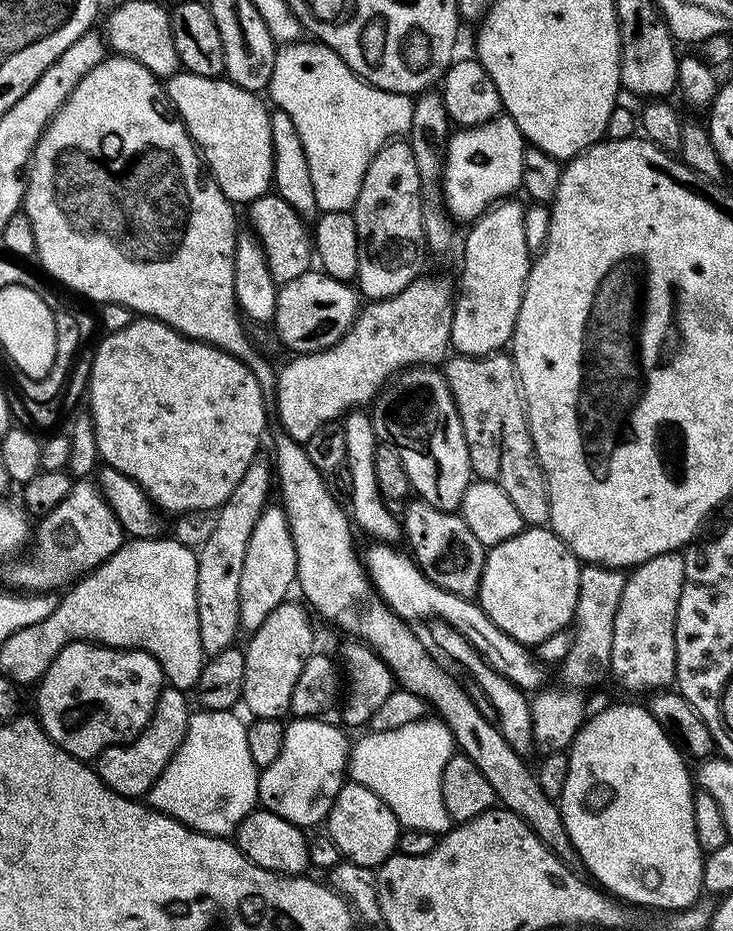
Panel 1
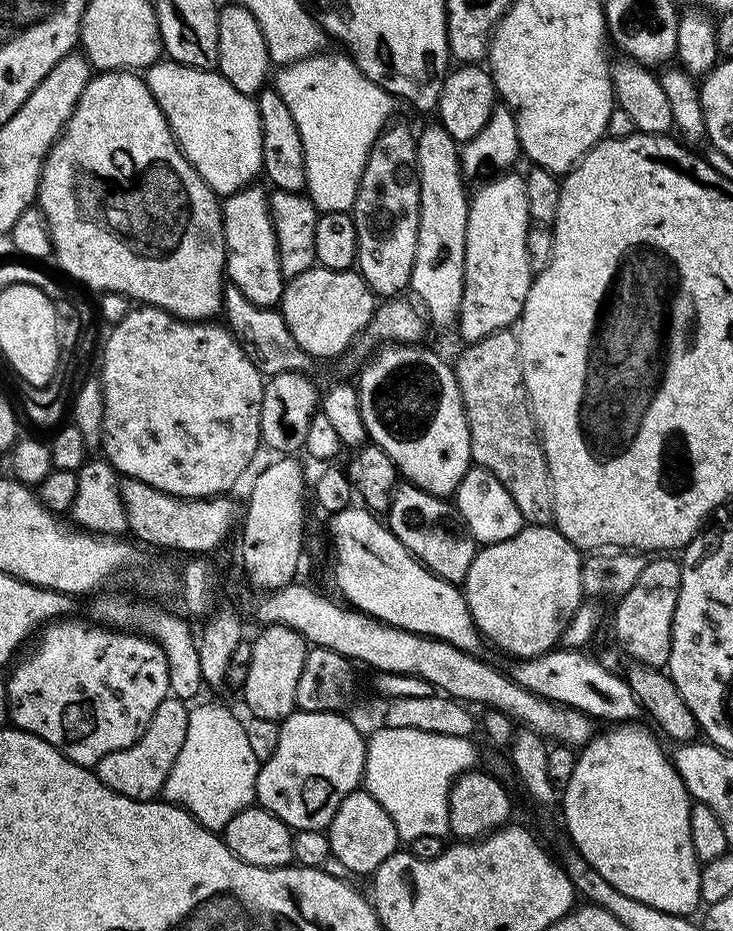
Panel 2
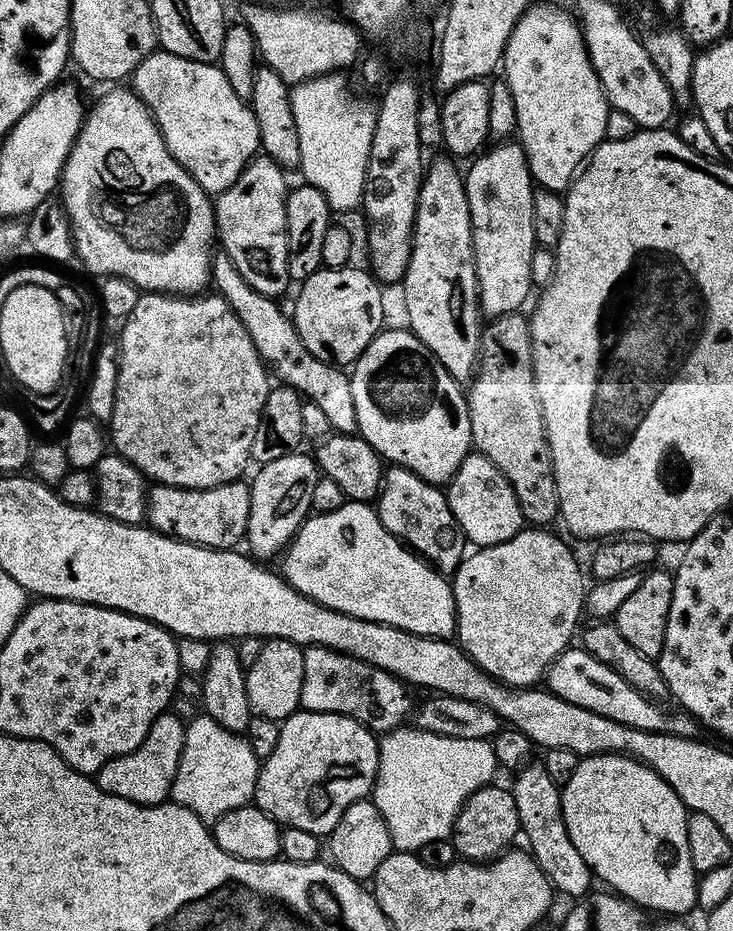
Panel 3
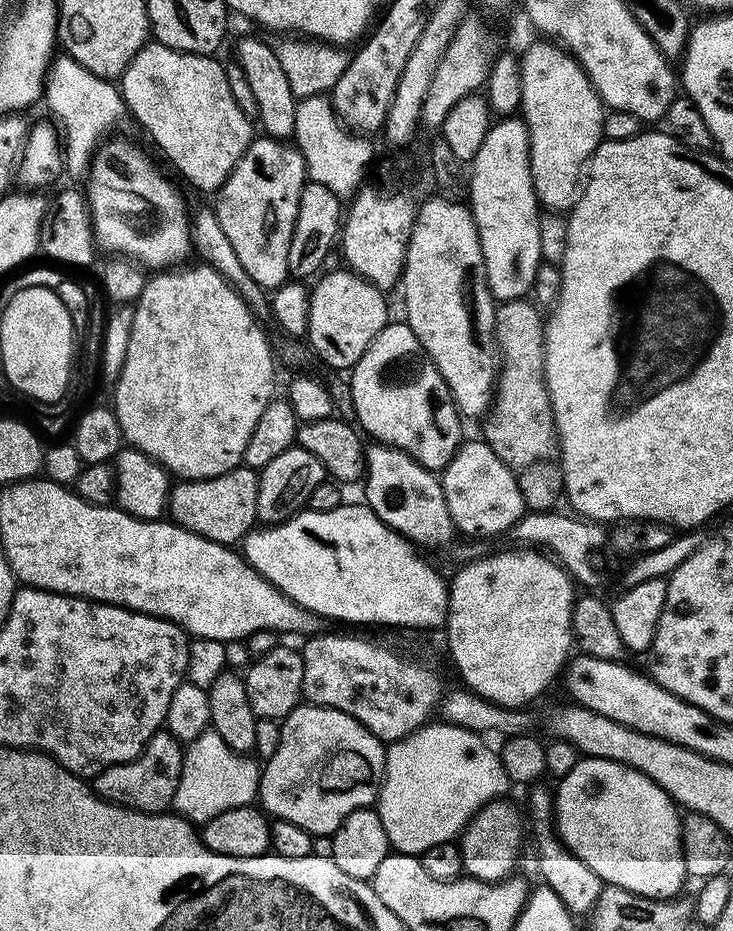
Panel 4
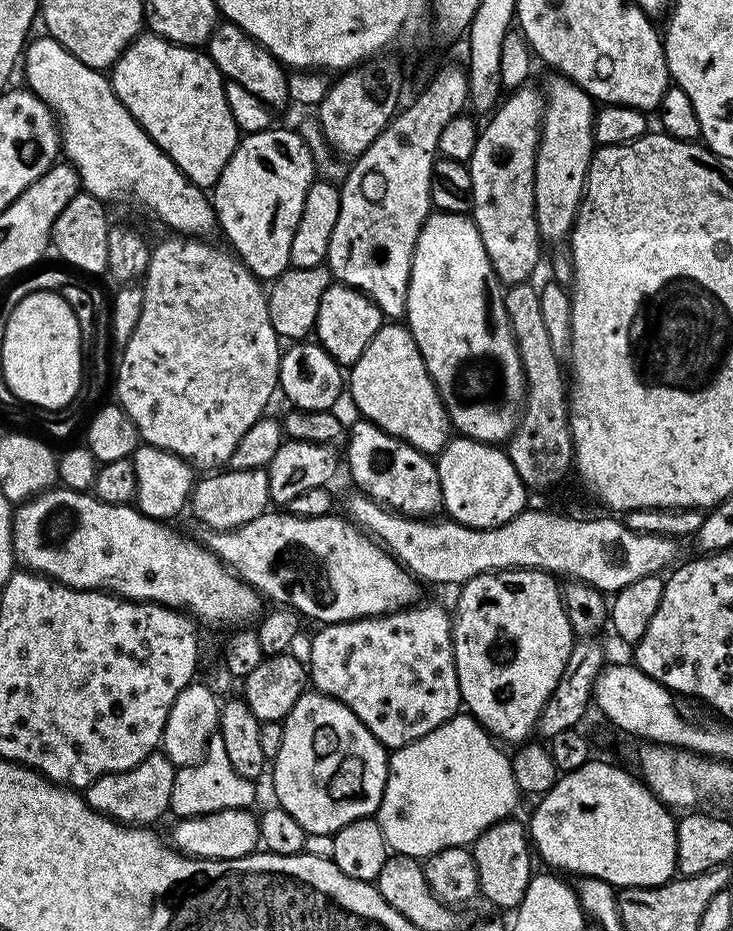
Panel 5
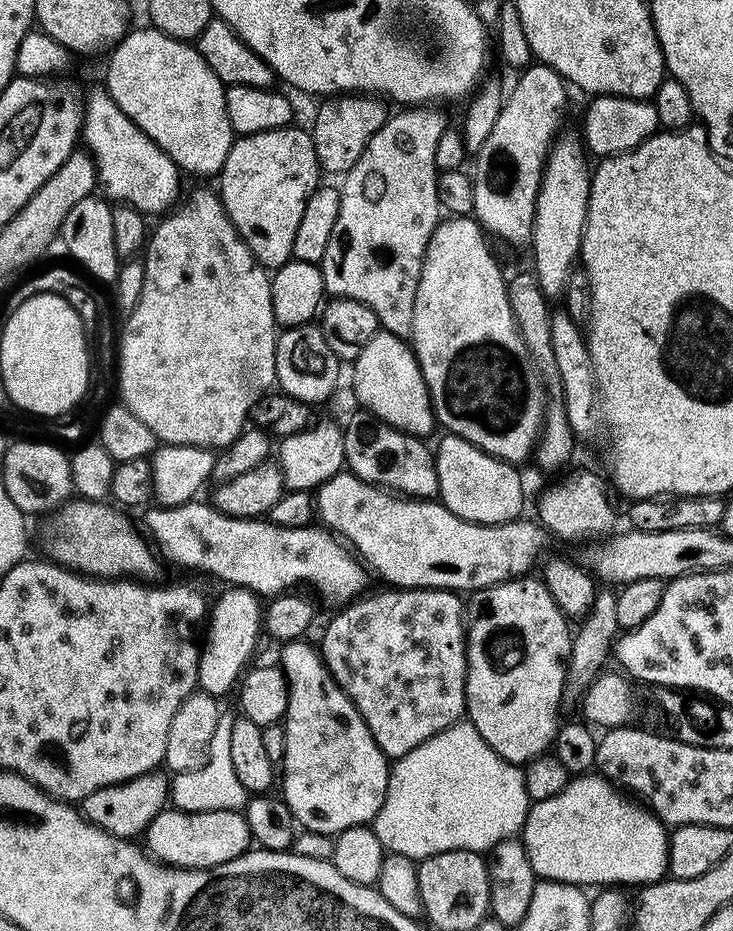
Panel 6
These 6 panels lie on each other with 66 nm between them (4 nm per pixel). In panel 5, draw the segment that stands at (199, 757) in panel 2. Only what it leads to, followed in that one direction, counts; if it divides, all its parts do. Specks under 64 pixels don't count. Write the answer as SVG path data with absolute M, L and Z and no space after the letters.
M216 734L209 740L208 749L203 760L188 767L177 767L172 794L173 797L178 798L178 808L180 804L179 817L188 819L192 816L204 816L206 813L214 813L222 809L249 809L254 806L252 804L256 800L256 787L257 785L253 781L242 778L234 770L234 766L230 766L230 758L226 758L226 750L222 746L222 738L219 734Z

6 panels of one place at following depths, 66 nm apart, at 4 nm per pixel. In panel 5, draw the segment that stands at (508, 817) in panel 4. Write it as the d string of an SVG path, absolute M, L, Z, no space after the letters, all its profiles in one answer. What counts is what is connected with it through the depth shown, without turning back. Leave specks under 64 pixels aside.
M516 818L500 820L476 839L470 851L478 870L479 895L485 896L496 908L519 908L526 894L526 886L534 875L534 852L530 847L529 829L525 825L523 828Z

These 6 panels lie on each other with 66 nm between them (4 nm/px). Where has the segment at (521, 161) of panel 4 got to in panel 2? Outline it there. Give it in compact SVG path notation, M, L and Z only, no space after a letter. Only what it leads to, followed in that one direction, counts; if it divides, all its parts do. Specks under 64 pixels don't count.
M516 170L496 174L476 196L471 197L466 222L464 293L460 303L458 329L464 342L482 340L519 321L534 273L526 258L526 238L530 227L524 176Z

